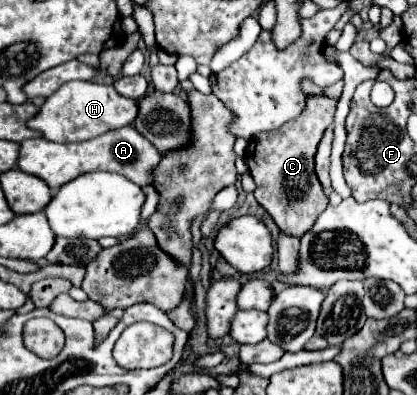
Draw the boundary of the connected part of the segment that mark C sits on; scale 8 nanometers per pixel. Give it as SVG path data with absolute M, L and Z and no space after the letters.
M315 95L309 97L307 101L313 101L313 111L311 109L303 111L295 121L287 121L287 125L283 125L277 131L257 133L245 151L245 163L249 155L257 165L249 167L249 173L257 183L257 189L253 193L257 203L273 217L273 221L283 233L297 237L301 237L307 229L311 229L315 217L319 217L319 213L329 203L315 175L313 155L325 129L333 123L337 107L337 101L327 95Z

